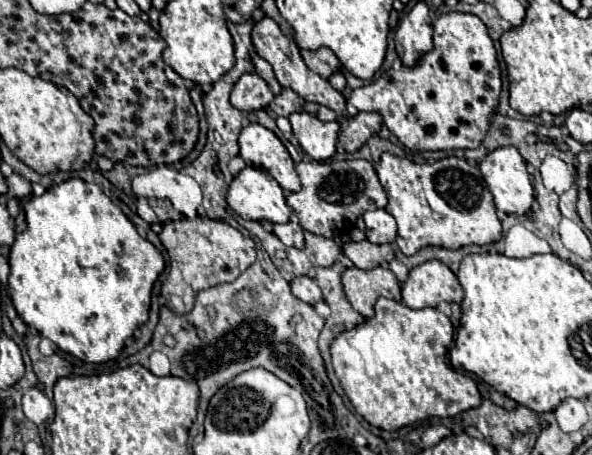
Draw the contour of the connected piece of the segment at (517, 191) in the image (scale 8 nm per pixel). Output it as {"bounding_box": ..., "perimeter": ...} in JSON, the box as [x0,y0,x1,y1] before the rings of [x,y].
{"bounding_box":[480,147,534,215],"perimeter":[[[498,147],[494,151],[490,151],[482,161],[480,161],[480,173],[494,197],[496,209],[504,211],[504,213],[514,213],[514,215],[524,215],[532,201],[534,201],[534,189],[530,183],[530,175],[526,171],[526,163],[520,157],[516,147]]]}

